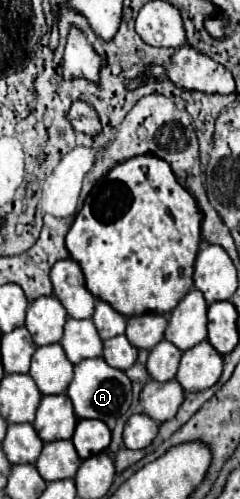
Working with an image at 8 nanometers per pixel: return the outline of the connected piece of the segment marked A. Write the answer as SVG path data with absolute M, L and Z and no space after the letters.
M88 358L84 362L78 362L74 366L74 378L66 394L72 400L78 418L96 418L102 422L108 422L112 418L116 420L130 408L132 402L132 386L128 376L122 370L108 366L104 358Z

